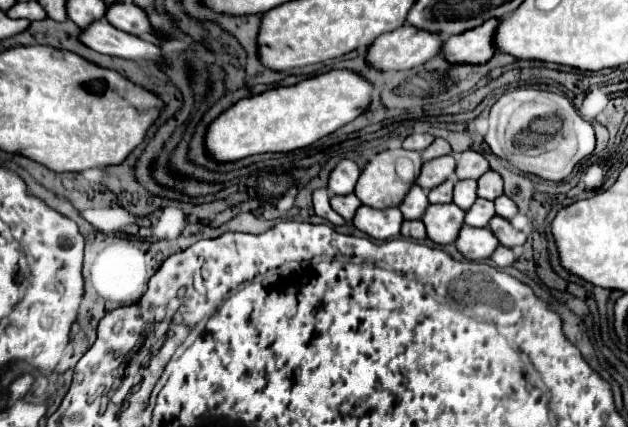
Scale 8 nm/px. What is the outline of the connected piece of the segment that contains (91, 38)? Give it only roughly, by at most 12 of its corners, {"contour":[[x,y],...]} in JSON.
{"contour":[[105,18],[79,40],[95,52],[125,60],[161,60],[161,48]]}

